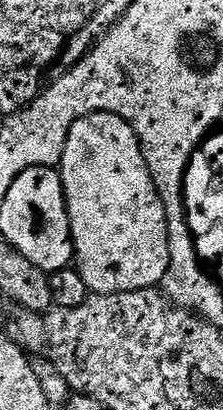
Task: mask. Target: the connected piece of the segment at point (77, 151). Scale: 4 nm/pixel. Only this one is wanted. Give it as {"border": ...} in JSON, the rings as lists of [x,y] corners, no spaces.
{"border":[[[96,114],[76,120],[66,137],[60,173],[70,217],[70,235],[74,241],[74,262],[91,295],[157,287],[170,267],[170,233],[166,206],[154,187],[134,129],[115,114]]]}

